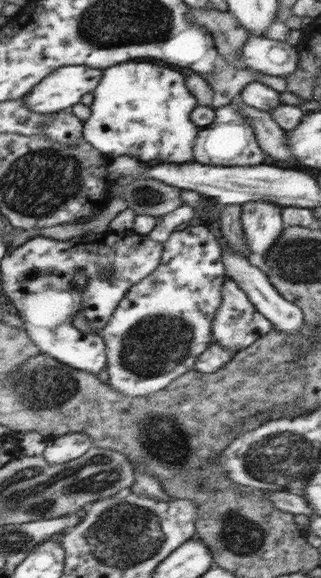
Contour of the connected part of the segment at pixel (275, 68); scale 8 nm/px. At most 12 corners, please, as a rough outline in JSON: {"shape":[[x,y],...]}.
{"shape":[[250,36],[239,57],[246,67],[276,77],[300,63],[296,47]]}

